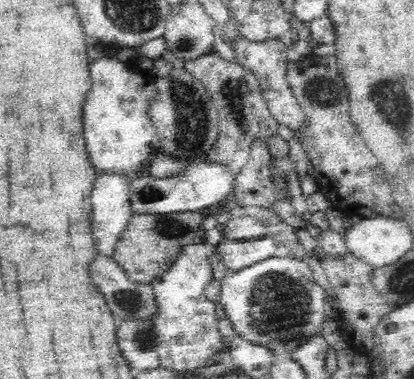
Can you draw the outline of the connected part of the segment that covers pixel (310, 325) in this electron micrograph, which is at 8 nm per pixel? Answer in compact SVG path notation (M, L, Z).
M279 252L221 279L217 304L221 315L230 320L239 336L271 348L276 355L283 351L290 353L307 336L321 332L321 323L329 309L325 298L326 292L314 281L303 259Z

